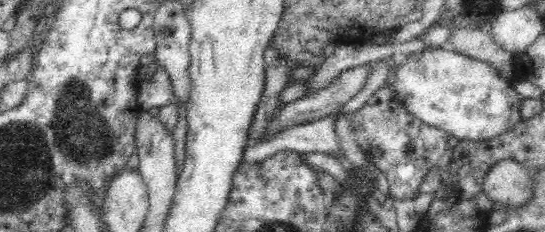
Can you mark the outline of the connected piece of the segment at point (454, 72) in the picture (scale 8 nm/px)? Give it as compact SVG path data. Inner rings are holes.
M447 46L435 49L427 49L427 51L421 51L421 53L400 58L400 64L398 66L394 66L391 76L392 77L389 80L389 83L387 83L387 86L390 86L393 88L393 90L396 90L396 93L399 93L399 95L403 96L405 109L411 115L414 115L417 119L420 119L423 123L426 123L431 127L437 127L443 131L446 131L448 135L453 135L453 137L457 137L459 140L487 141L487 139L497 137L497 135L501 135L502 133L505 133L505 131L511 130L512 127L515 127L517 123L523 120L520 114L520 103L522 97L517 93L515 88L509 84L509 78L501 77L498 74L498 69L495 69L490 63L460 55L452 49L449 49Z

